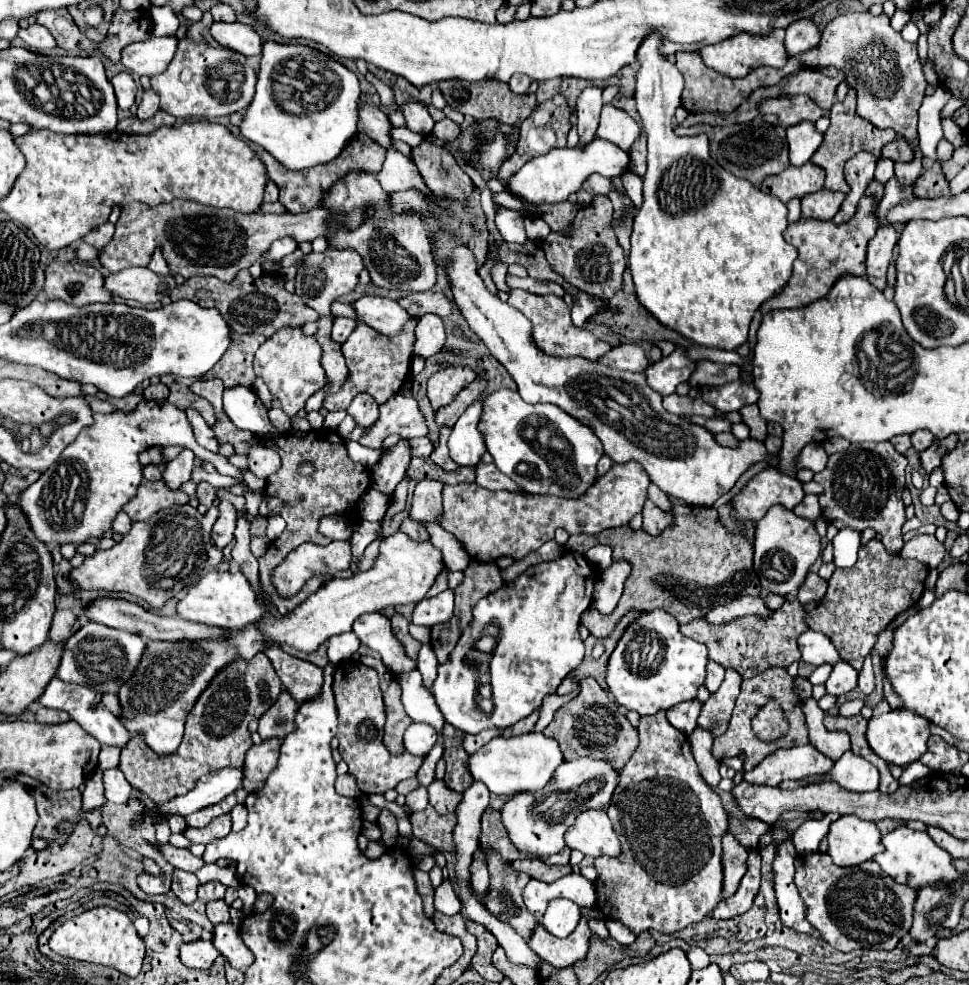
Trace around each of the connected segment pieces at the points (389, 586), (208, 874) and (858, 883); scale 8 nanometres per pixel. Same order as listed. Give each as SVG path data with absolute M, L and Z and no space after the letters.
M396 533L382 541L380 555L372 569L358 571L348 579L324 583L284 619L268 617L220 641L148 641L140 667L118 693L124 709L122 723L130 733L142 733L158 755L170 755L180 745L190 707L224 665L232 663L236 657L252 659L258 651L264 651L268 641L278 645L290 643L300 651L314 651L332 635L352 631L352 623L364 613L376 613L388 605L418 603L430 591L442 567L442 553L430 541L418 543L404 533Z
M202 865L200 871L196 871L196 877L200 879L200 883L206 883L206 881L228 881L230 879L230 885L226 887L238 887L240 881L236 877L236 869L220 869L218 865Z
M804 853L796 859L794 883L806 905L806 917L820 937L838 951L886 949L892 951L910 931L918 889L892 883L878 863L836 867L828 853Z

